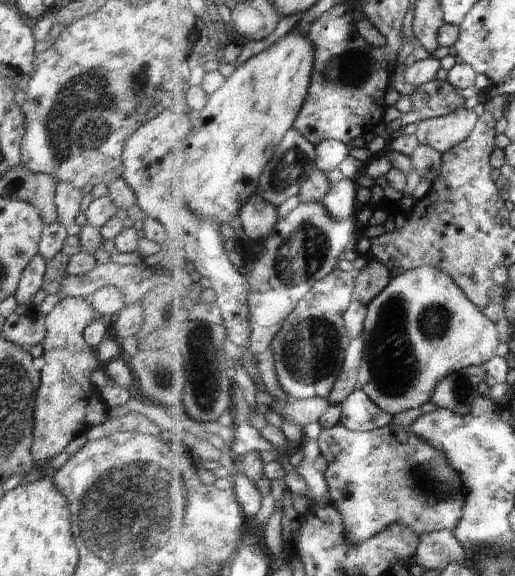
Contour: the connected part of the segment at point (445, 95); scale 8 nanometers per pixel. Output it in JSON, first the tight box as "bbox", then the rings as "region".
{"bbox":[411,79,466,122],"region":[[[434,79],[419,86],[411,95],[413,109],[419,113],[419,122],[445,117],[466,106],[466,99],[449,81]]]}

